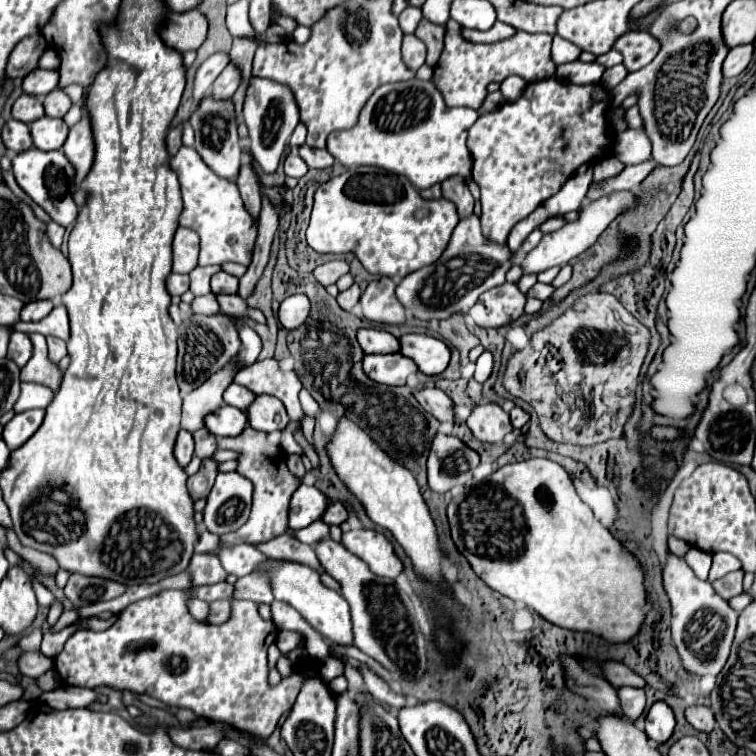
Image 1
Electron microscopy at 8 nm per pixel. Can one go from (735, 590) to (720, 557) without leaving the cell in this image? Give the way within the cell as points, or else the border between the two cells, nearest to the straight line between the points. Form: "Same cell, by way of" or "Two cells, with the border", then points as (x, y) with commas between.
Two cells, with the border (712, 583), (715, 582), (715, 580), (719, 581), (721, 578), (723, 578), (723, 576), (729, 575), (730, 573), (743, 570)

